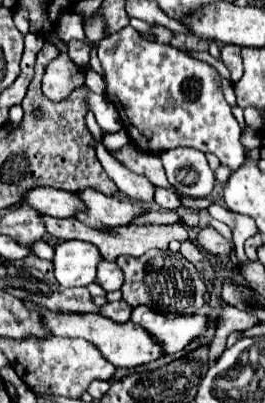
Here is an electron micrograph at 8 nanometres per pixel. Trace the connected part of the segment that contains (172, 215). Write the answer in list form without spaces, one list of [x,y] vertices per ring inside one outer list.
[[[151,210],[149,212],[149,224],[167,225],[177,223],[177,220],[179,220],[177,212],[159,212],[159,210]]]

